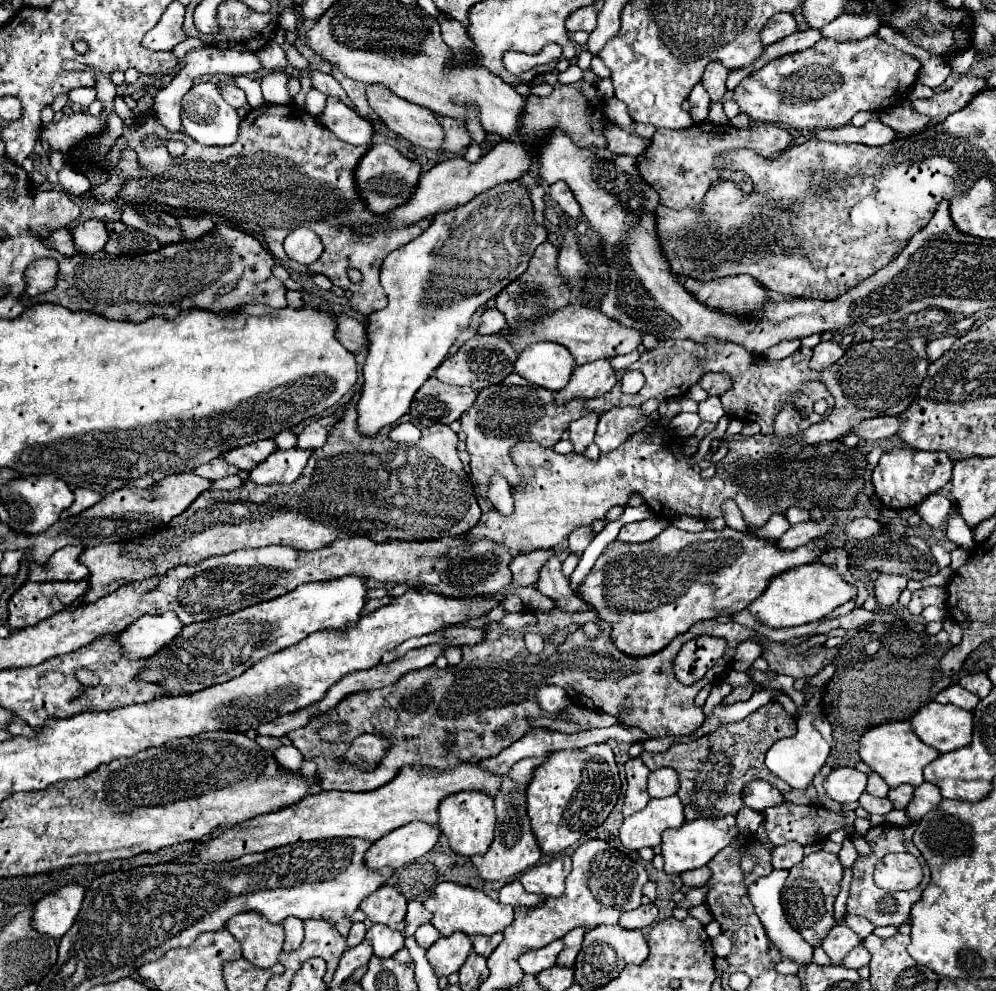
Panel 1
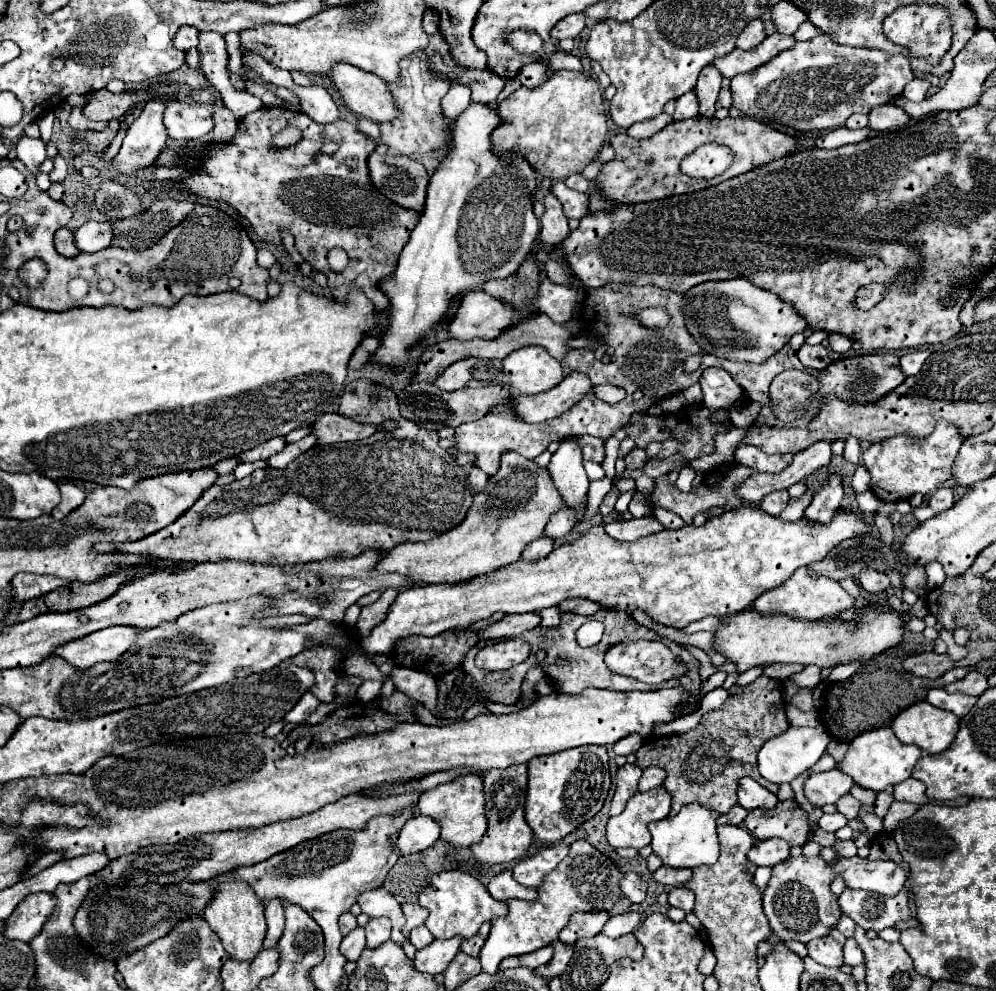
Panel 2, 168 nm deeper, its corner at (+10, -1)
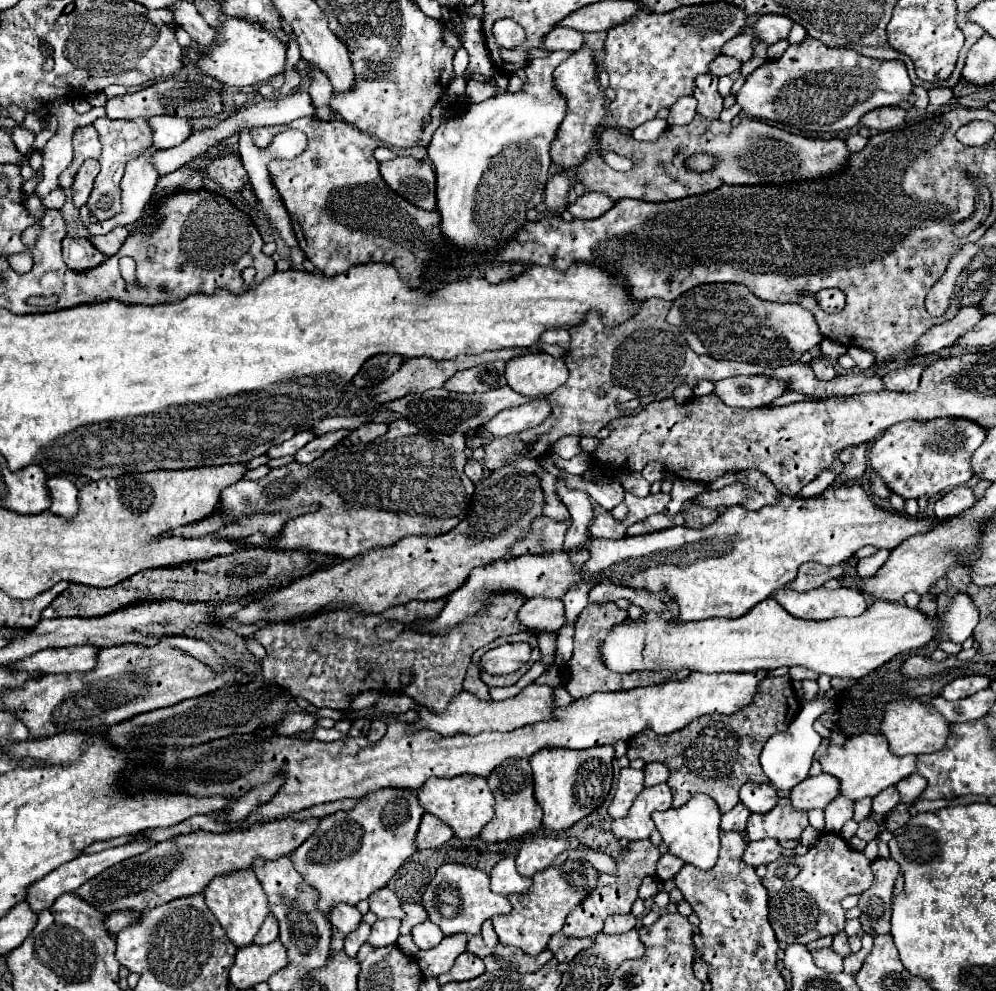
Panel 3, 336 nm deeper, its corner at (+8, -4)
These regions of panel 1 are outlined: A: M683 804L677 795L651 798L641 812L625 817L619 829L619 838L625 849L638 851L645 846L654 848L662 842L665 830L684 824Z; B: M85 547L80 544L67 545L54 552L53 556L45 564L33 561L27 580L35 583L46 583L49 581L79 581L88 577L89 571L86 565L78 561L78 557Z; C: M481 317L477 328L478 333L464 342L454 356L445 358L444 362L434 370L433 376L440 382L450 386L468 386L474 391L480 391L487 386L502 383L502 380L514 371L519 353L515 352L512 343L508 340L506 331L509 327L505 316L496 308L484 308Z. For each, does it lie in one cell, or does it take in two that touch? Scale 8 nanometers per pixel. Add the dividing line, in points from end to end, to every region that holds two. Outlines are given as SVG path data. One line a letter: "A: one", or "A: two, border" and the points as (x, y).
A: one
B: one
C: two, border (505, 331), (500, 330), (491, 334), (478, 333)

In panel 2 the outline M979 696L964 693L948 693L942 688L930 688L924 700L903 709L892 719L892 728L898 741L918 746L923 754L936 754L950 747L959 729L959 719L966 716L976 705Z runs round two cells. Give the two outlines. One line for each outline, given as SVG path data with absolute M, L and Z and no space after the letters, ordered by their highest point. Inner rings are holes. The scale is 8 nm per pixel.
M930 688L927 691L925 700L928 703L952 713L956 718L962 719L976 705L979 696L966 695L964 693L948 693L942 688Z
M924 699L900 711L889 727L898 741L918 746L923 754L936 754L954 741L959 719Z

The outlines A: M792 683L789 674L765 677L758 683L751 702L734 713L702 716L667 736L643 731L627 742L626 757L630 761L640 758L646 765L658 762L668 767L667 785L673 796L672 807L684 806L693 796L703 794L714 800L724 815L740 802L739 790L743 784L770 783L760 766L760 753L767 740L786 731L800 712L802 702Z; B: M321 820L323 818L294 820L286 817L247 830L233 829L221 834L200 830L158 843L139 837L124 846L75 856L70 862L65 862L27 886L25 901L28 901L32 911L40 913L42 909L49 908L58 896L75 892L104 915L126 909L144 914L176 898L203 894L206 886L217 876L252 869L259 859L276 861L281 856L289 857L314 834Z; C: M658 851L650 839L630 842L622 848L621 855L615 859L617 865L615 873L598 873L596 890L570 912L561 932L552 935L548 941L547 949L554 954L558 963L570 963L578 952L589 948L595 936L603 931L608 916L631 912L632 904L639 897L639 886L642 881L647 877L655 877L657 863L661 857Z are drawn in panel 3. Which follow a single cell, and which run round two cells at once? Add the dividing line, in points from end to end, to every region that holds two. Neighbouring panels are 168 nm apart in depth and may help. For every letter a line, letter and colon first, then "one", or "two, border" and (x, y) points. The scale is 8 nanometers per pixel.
A: one
B: two, border (153, 844), (142, 853), (127, 857), (110, 865), (96, 876), (82, 883), (74, 891)
C: two, border (561, 931), (569, 937), (593, 938)

